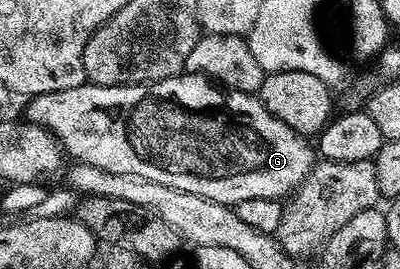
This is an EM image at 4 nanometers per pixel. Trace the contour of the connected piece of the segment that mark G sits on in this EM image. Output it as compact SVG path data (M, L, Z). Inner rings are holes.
M183 72L176 78L141 86L87 84L60 92L36 94L29 102L25 117L37 126L45 126L79 163L113 174L144 176L156 184L192 192L225 206L235 207L240 200L285 199L305 183L316 165L311 143L309 146L306 143L309 141L288 128L284 120L276 120L276 116L264 108L261 97L227 90L204 74Z

